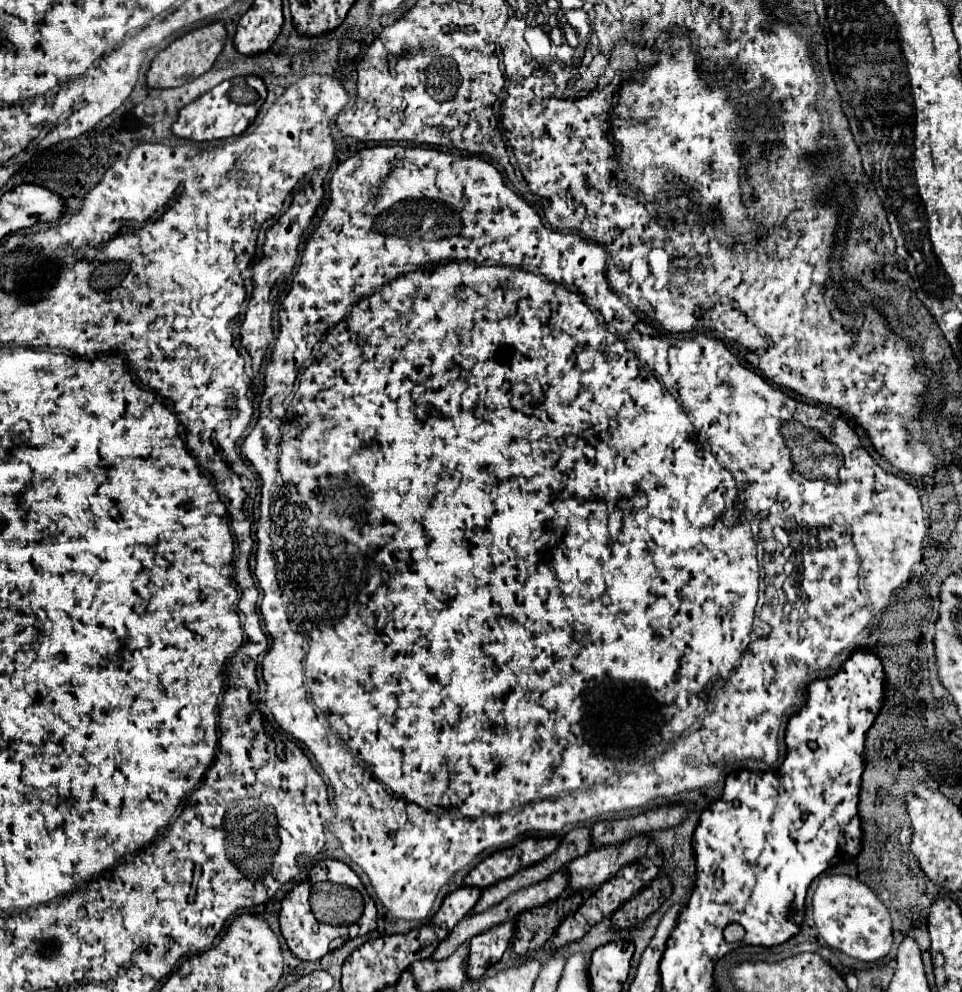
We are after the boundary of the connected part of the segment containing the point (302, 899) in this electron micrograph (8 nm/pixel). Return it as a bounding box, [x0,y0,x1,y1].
[279,883,377,961]

